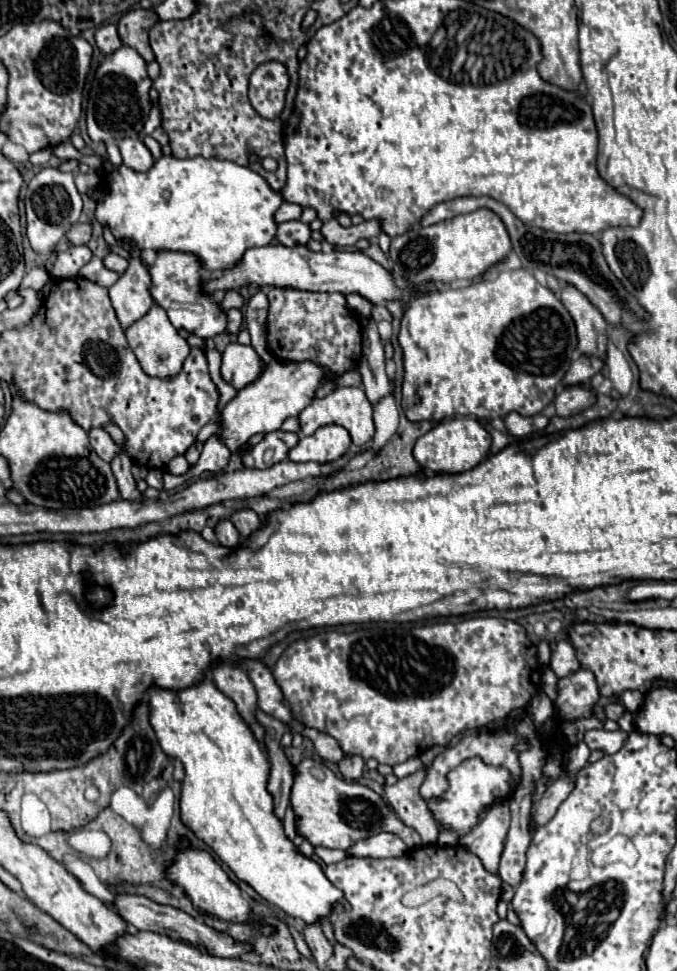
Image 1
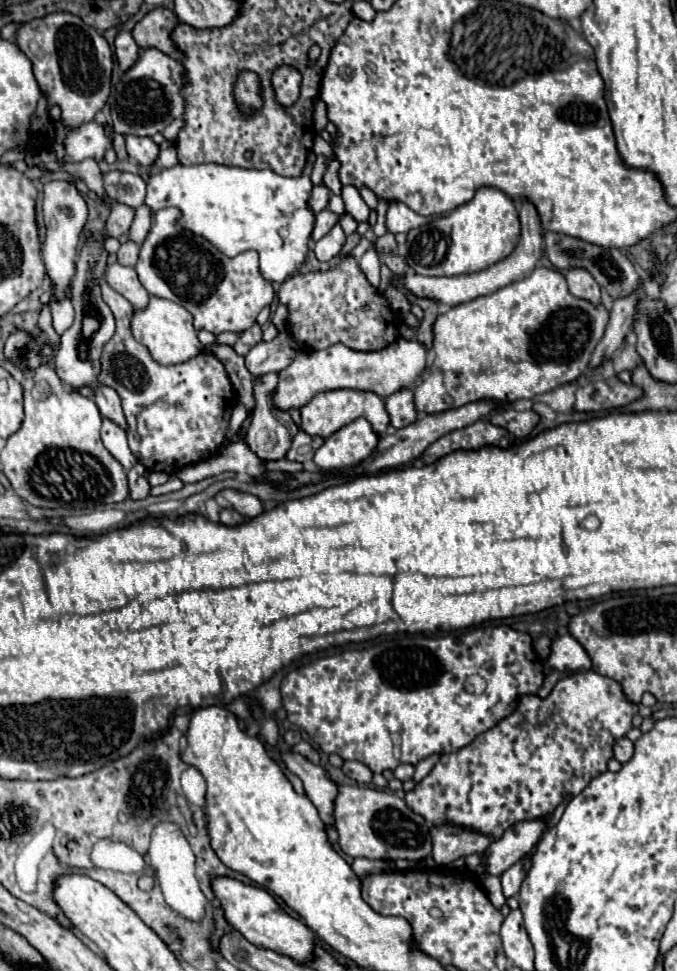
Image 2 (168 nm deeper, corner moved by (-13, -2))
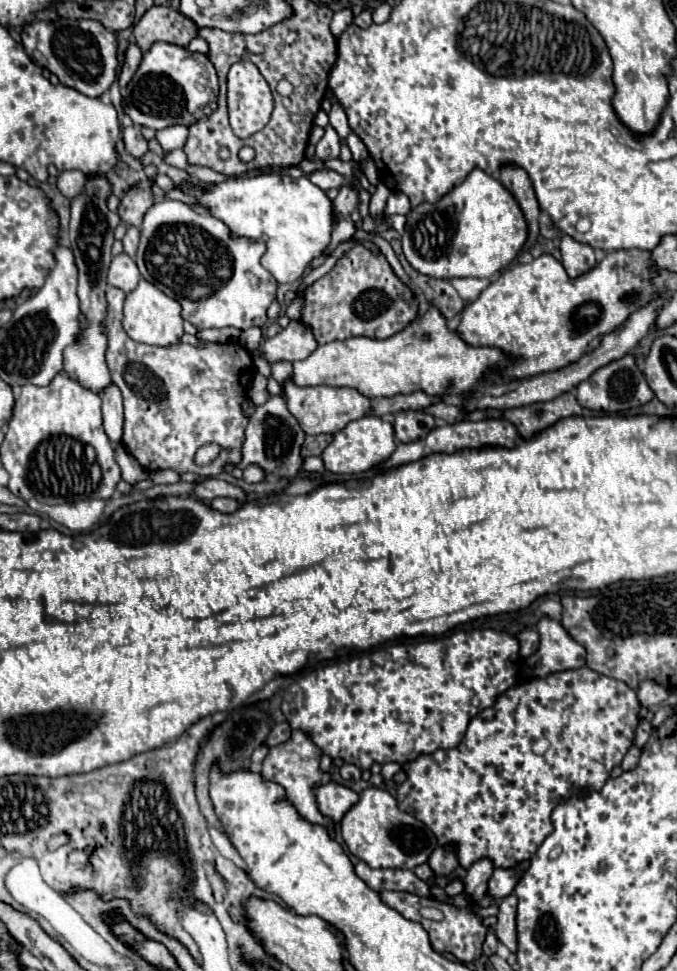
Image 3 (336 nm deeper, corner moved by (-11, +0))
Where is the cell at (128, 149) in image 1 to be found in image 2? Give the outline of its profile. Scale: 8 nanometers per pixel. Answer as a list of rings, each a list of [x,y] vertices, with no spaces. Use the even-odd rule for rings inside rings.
[[[126,137],[128,155],[144,169],[152,169],[158,159],[160,147],[150,137]]]

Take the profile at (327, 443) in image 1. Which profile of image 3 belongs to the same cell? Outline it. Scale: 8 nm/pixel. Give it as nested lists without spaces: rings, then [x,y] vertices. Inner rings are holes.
[[[364,415],[362,419],[348,423],[342,431],[334,435],[334,441],[330,443],[330,447],[326,447],[322,459],[326,469],[332,473],[364,473],[388,461],[394,449],[396,449],[396,439],[394,439],[392,423],[376,415]]]

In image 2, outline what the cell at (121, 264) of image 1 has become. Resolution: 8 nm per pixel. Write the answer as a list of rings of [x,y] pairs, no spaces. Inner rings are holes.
[[[126,241],[118,249],[118,263],[124,267],[134,267],[138,261],[138,251],[140,251],[140,247],[134,241]]]

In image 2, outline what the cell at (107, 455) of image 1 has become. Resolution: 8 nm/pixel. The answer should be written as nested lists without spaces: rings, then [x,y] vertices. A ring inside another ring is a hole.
[[[104,419],[104,423],[102,423],[102,443],[122,463],[122,467],[126,471],[130,471],[134,467],[136,457],[132,455],[128,443],[126,443],[126,433],[118,425],[112,425],[112,421],[108,421],[108,419]]]

